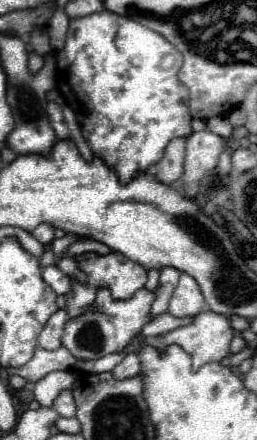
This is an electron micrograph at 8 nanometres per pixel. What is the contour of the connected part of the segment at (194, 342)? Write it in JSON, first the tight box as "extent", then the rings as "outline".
{"extent":[155,312,233,370],"outline":[[[201,312],[189,326],[181,326],[157,336],[155,348],[165,350],[167,346],[177,344],[191,356],[193,370],[199,370],[209,362],[219,362],[221,358],[229,356],[231,338],[233,328],[225,316]]]}

